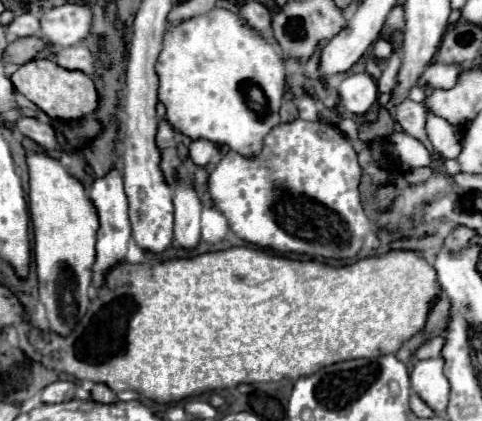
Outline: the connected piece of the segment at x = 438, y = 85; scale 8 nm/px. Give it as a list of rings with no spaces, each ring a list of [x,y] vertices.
[[[430,63],[420,79],[420,85],[430,85],[434,89],[450,89],[454,87],[458,79],[460,67],[456,65],[442,65],[442,63]]]

